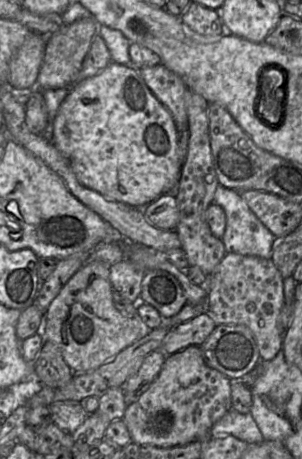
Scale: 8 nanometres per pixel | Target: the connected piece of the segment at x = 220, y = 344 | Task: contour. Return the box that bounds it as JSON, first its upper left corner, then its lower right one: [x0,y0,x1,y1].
[200,325,261,381]

